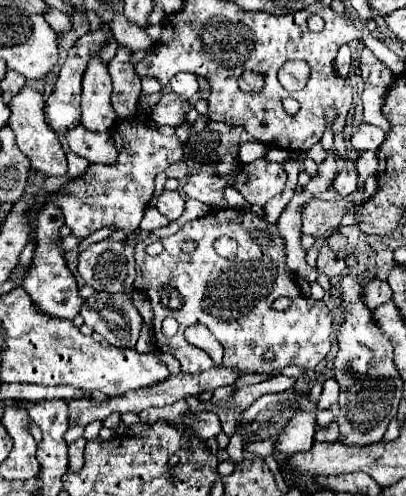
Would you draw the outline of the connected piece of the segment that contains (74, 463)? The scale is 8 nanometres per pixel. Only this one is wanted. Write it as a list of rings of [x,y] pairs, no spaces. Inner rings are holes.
[[[80,437],[74,443],[70,443],[68,449],[68,457],[70,457],[70,471],[78,471],[84,465],[84,447],[86,447],[86,439]]]

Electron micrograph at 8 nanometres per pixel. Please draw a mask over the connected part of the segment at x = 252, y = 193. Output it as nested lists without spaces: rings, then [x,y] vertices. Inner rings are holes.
[[[256,159],[244,167],[244,171],[236,177],[234,187],[244,195],[250,205],[266,205],[268,199],[280,195],[288,175],[284,165],[270,163],[266,159]]]

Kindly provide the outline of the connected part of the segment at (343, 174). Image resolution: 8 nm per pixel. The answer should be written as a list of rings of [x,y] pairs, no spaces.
[[[340,149],[340,157],[344,159],[344,167],[334,181],[334,189],[342,195],[348,195],[358,187],[358,171],[356,171],[354,161],[346,155],[346,149]]]

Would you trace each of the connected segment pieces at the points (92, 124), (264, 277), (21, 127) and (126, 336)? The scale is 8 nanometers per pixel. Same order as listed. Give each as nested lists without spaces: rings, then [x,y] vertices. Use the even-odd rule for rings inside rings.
[[[92,55],[82,79],[82,125],[90,131],[108,131],[117,115],[111,104],[112,79],[100,55]]]
[[[216,209],[206,217],[188,221],[172,237],[158,241],[164,245],[164,249],[154,257],[146,253],[146,247],[152,243],[152,239],[136,245],[134,259],[138,273],[134,287],[142,291],[152,305],[156,347],[162,353],[172,353],[180,361],[182,373],[202,373],[216,365],[208,353],[200,351],[184,339],[186,327],[196,323],[204,323],[222,343],[222,365],[236,367],[242,373],[270,373],[286,365],[314,369],[328,355],[332,347],[332,313],[324,301],[304,297],[296,289],[294,273],[286,269],[282,239],[278,237],[276,227],[268,227],[262,217],[240,209]],[[252,231],[268,231],[270,245],[258,245],[250,237]],[[220,235],[228,235],[238,243],[234,261],[216,255],[212,243]],[[188,239],[198,247],[192,253],[182,253],[180,245]],[[282,295],[292,299],[288,313],[272,309],[272,301]],[[172,301],[178,301],[178,305],[172,307]],[[166,317],[174,317],[180,323],[180,329],[172,339],[166,339],[160,331],[160,325]],[[266,351],[272,351],[274,359],[266,361]]]
[[[24,87],[10,101],[8,107],[12,111],[12,117],[8,119],[8,125],[12,127],[12,131],[16,135],[16,143],[18,143],[20,151],[30,161],[30,169],[34,169],[34,171],[38,171],[42,175],[48,175],[48,177],[66,175],[66,153],[64,153],[54,129],[44,121],[44,95],[30,89],[30,87]]]
[[[96,291],[82,303],[80,315],[84,323],[104,335],[110,345],[134,347],[138,341],[142,317],[126,293]]]

